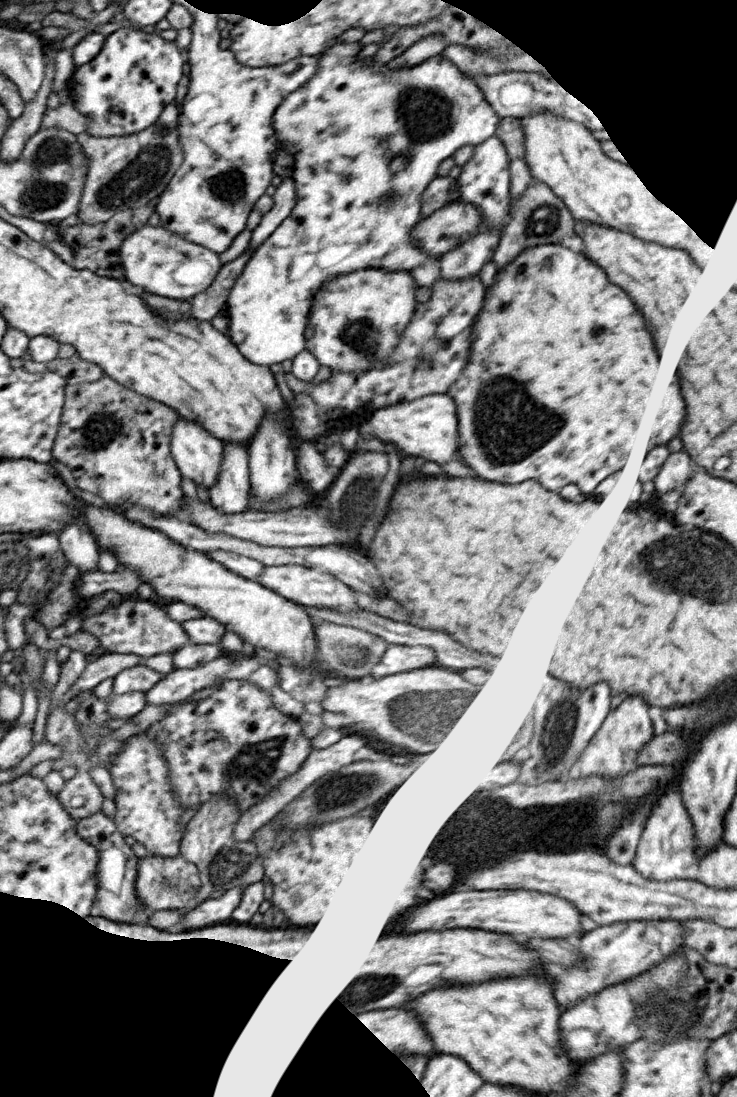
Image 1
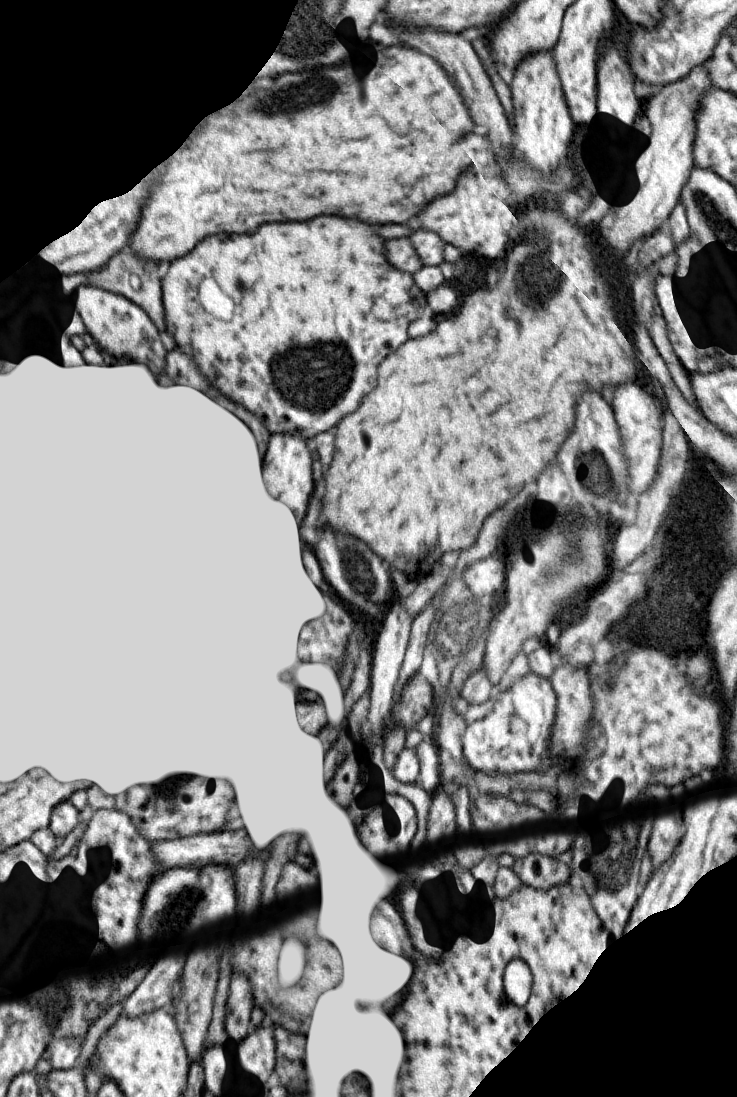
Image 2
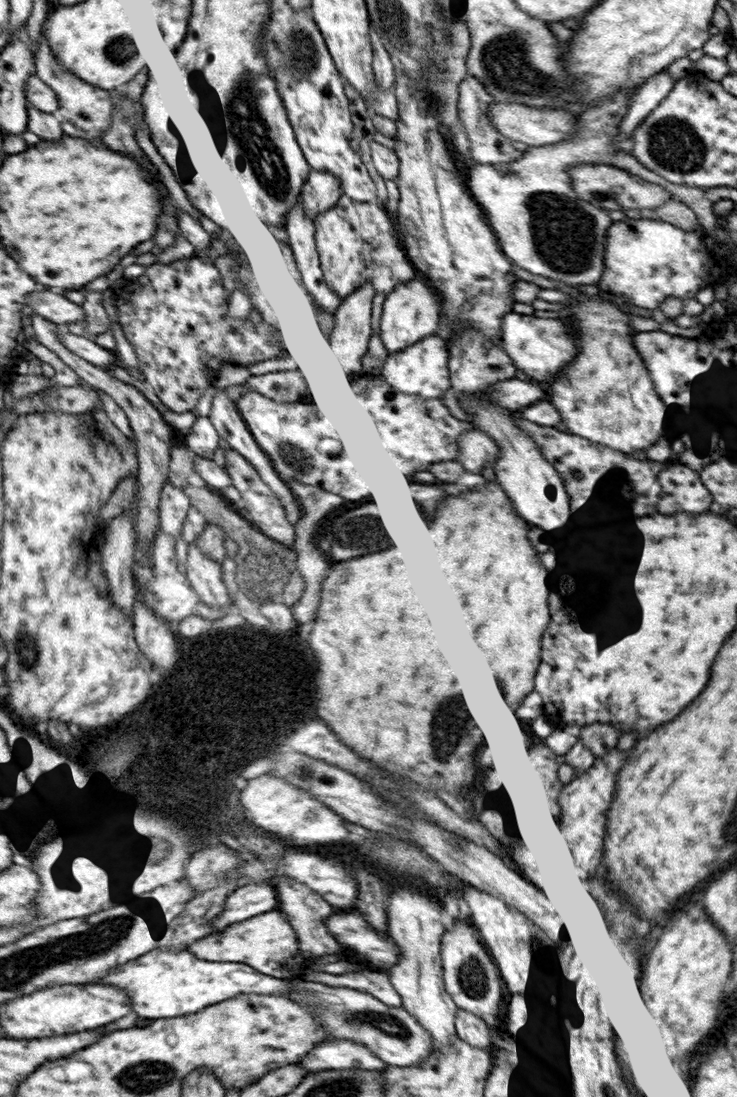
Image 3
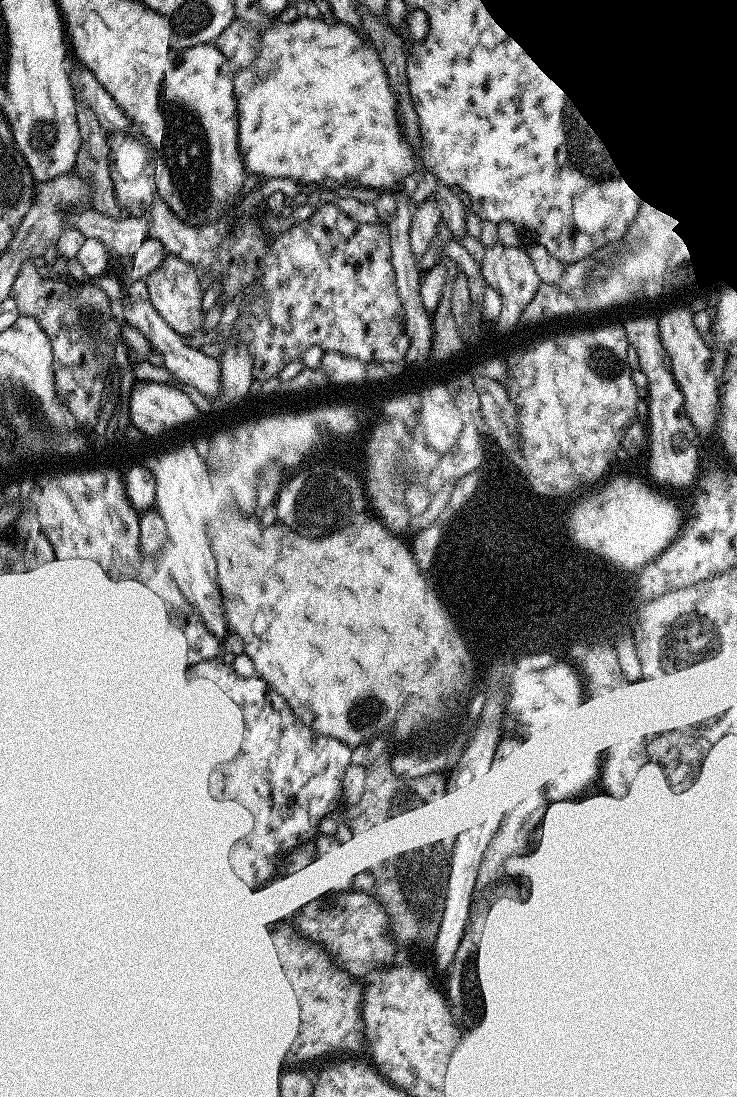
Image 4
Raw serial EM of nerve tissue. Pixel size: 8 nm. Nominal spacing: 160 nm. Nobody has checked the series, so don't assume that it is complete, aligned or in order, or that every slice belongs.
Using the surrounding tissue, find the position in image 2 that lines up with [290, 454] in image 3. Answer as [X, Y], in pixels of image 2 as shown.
[352, 703]

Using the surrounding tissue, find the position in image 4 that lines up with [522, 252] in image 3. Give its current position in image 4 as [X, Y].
[69, 408]

